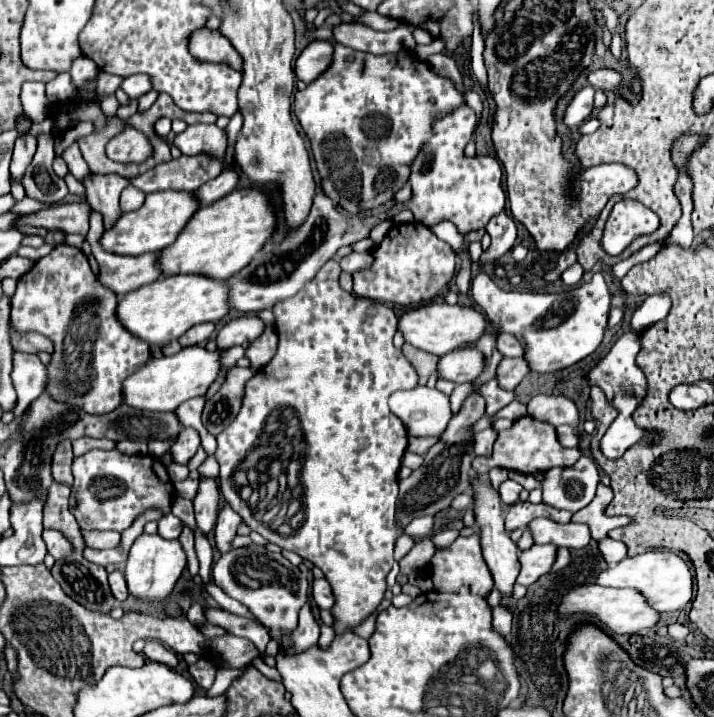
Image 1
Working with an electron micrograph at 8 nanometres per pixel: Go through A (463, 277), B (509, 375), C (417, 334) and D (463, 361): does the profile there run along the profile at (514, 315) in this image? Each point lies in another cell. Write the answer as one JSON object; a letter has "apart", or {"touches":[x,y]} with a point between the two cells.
{"A":{"touches":[469,285]},"B":{"touches":[527,363]},"C":{"touches":[482,313]},"D":"apart"}

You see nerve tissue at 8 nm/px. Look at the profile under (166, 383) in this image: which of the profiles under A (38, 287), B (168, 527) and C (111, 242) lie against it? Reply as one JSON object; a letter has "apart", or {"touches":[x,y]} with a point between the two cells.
{"A":{"touches":[130,374]},"B":"apart","C":"apart"}

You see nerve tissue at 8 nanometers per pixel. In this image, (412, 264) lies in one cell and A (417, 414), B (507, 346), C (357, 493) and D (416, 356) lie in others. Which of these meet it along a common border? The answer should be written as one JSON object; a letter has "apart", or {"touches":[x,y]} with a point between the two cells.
{"A":"apart","B":"apart","C":{"touches":[372,299]},"D":"apart"}

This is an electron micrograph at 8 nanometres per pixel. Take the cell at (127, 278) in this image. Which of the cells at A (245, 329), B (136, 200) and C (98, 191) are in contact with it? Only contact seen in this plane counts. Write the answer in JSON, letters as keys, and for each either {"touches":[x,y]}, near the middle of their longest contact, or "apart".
{"A":"apart","B":"apart","C":{"touches":[101,214]}}

